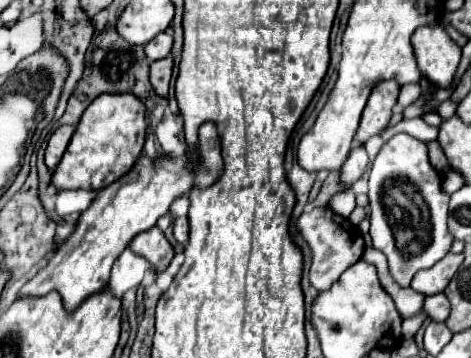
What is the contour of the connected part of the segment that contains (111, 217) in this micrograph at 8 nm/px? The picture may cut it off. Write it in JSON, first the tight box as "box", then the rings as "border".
{"box":[19,123,223,311],"border":[[[211,123],[201,125],[199,129],[199,151],[197,151],[197,165],[187,165],[187,155],[175,159],[157,159],[151,161],[147,155],[141,155],[133,169],[123,175],[113,185],[99,191],[97,199],[91,203],[87,211],[81,213],[75,233],[59,245],[53,259],[41,269],[21,291],[19,297],[25,295],[47,295],[49,291],[59,291],[67,311],[73,311],[85,301],[89,295],[101,291],[107,281],[115,259],[121,251],[129,245],[129,241],[145,229],[151,229],[161,215],[165,215],[171,203],[187,195],[187,191],[195,185],[207,187],[213,185],[223,173],[221,161],[221,141],[217,135],[217,127]]]}

